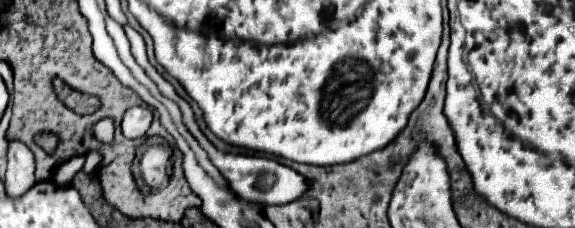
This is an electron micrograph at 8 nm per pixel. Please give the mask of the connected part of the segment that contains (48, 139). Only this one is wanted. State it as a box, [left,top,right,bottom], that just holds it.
[35,132,57,152]

